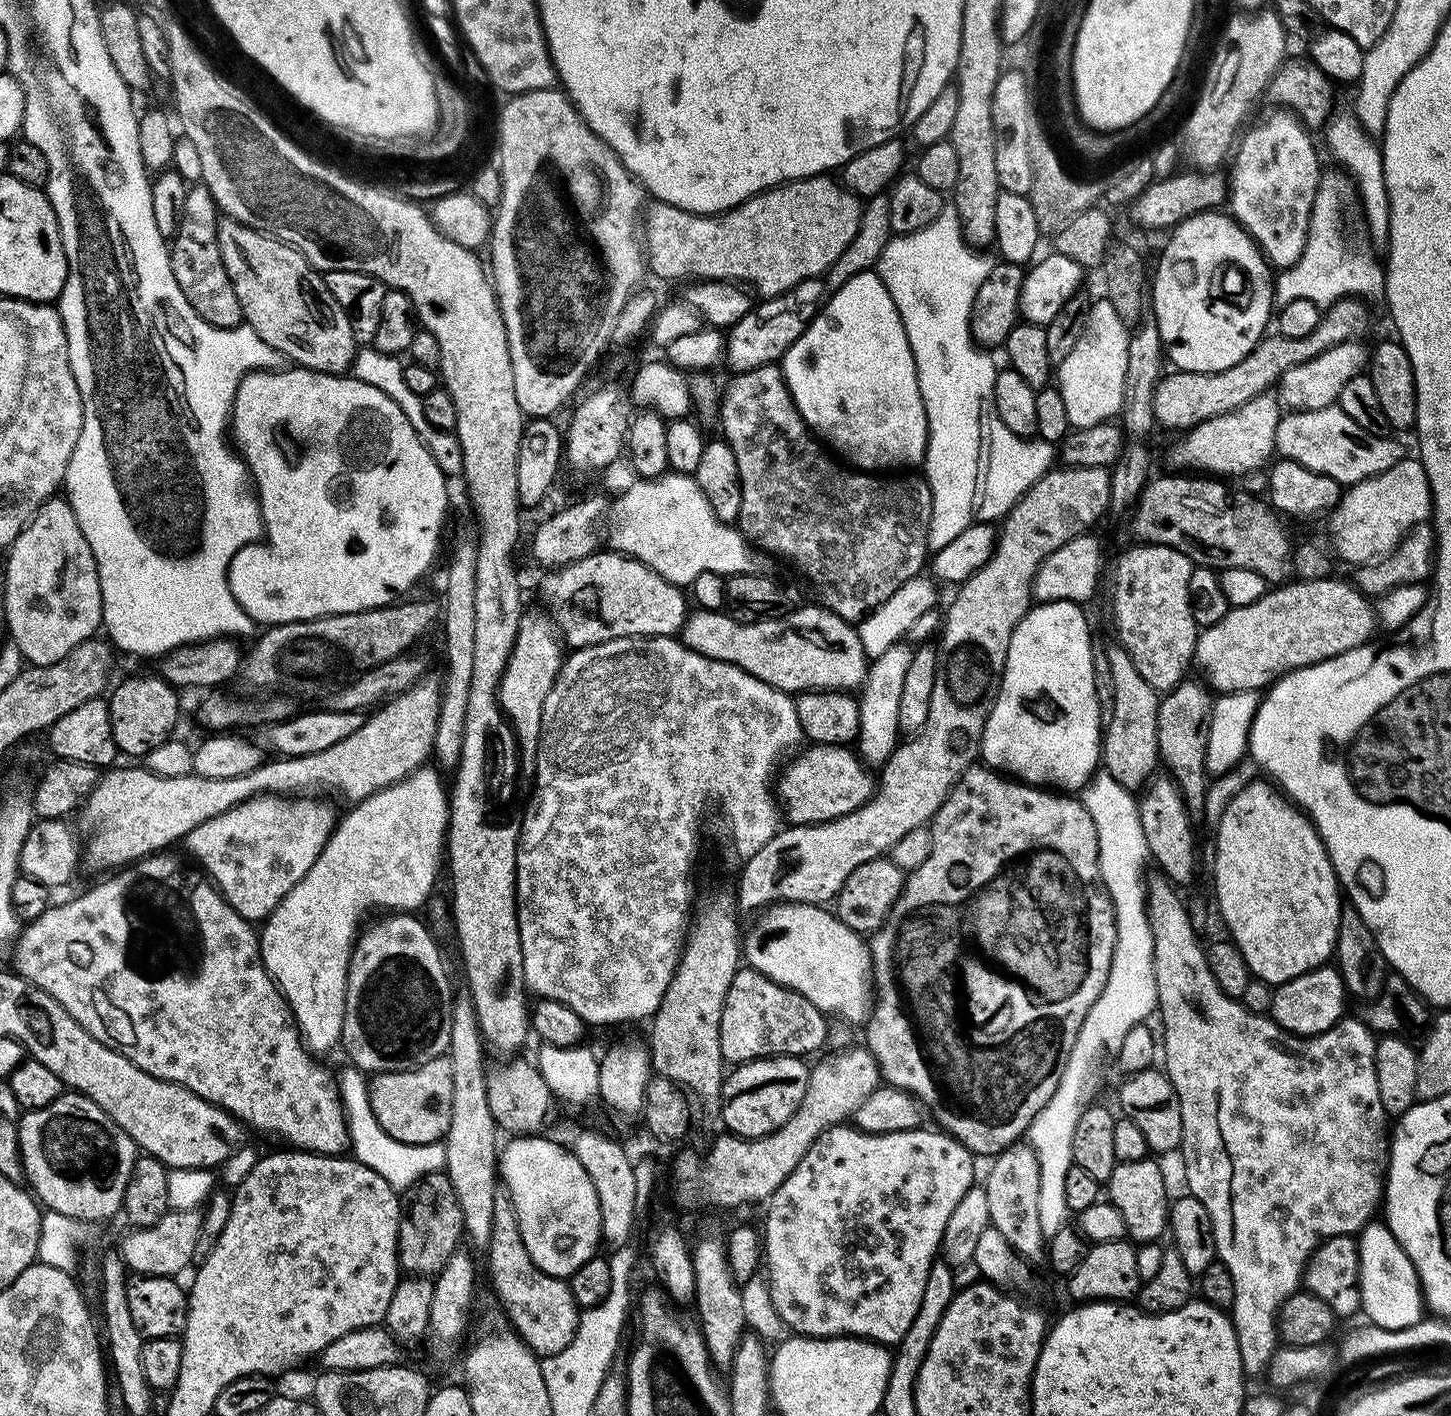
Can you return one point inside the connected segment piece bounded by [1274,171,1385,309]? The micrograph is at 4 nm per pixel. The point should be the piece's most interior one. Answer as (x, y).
(1326, 272)

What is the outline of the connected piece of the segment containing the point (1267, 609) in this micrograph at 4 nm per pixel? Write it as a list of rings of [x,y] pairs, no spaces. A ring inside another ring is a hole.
[[[1336,579],[1285,582],[1265,591],[1264,596],[1250,606],[1229,607],[1222,622],[1203,629],[1196,638],[1194,664],[1200,667],[1207,687],[1216,694],[1264,690],[1289,672],[1308,668],[1367,645],[1371,641],[1368,639],[1378,632],[1378,617],[1373,601],[1355,583],[1348,581],[1347,584],[1344,580]]]

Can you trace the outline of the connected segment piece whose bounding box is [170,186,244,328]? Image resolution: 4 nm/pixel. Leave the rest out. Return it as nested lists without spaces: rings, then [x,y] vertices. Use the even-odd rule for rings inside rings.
[[[200,186],[200,212],[187,212],[183,209],[176,235],[171,237],[170,266],[174,270],[174,278],[178,278],[182,294],[186,294],[186,302],[194,306],[200,317],[219,328],[237,328],[244,315],[242,306],[238,306],[238,294],[234,294],[234,286],[222,262],[218,242],[220,222],[221,217],[210,190]]]

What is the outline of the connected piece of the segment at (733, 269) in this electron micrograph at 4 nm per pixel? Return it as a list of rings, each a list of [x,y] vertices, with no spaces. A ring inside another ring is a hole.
[[[821,174],[807,176],[804,180],[789,180],[787,184],[767,188],[738,206],[715,214],[687,212],[673,204],[649,203],[642,212],[642,244],[646,249],[647,267],[660,280],[695,278],[743,282],[760,298],[780,296],[800,282],[822,276],[838,254],[850,246],[864,213],[861,197],[849,192],[839,179],[832,178]]]

